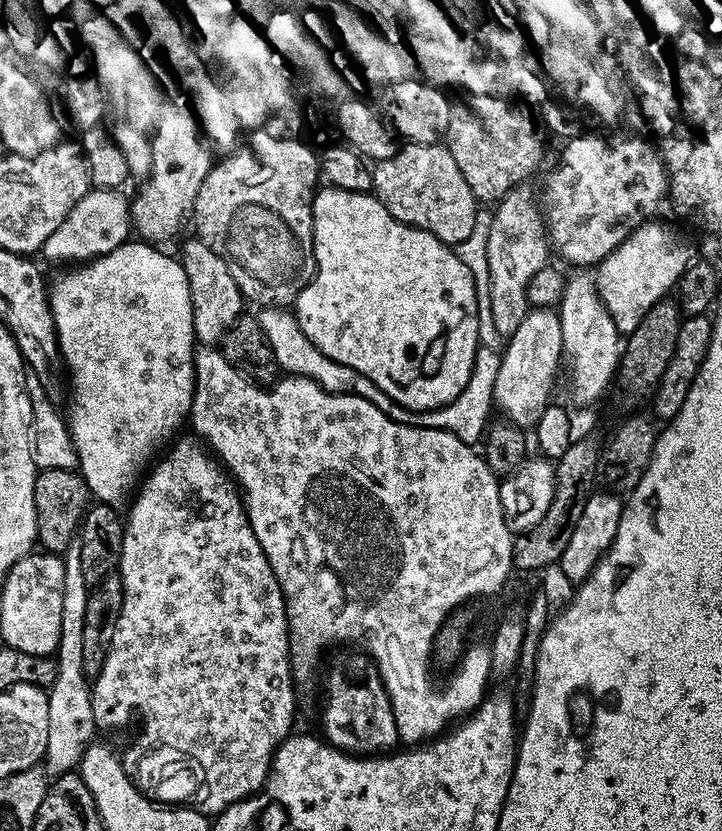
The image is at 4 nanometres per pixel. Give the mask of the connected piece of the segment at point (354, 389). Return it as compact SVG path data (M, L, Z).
M264 306L259 309L258 319L262 326L262 334L266 334L266 342L270 342L270 350L274 350L276 366L281 373L290 376L305 376L307 380L313 380L319 388L324 388L327 392L337 392L340 396L366 398L366 402L378 406L378 410L382 410L382 414L386 414L386 418L399 424L412 424L416 428L433 428L453 432L459 440L473 446L479 445L483 441L486 429L490 424L488 415L494 412L494 381L498 378L501 357L499 351L484 347L477 348L470 382L466 382L466 390L462 390L462 394L458 394L458 398L454 398L454 402L429 412L409 412L401 404L395 404L385 392L378 390L378 386L374 386L374 382L370 382L370 378L358 374L358 370L354 370L350 366L342 366L342 362L334 362L334 358L326 358L326 354L322 354L322 350L318 350L318 346L314 346L314 342L310 342L310 338L306 338L306 334L302 334L296 317L291 311Z

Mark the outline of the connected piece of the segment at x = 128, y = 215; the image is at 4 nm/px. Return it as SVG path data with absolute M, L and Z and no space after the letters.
M92 188L84 195L82 199L74 206L68 217L50 234L50 238L44 244L43 255L48 255L52 260L76 260L72 262L87 262L96 259L97 256L110 254L118 245L125 243L129 239L128 231L131 233L134 228L132 219L132 206L129 197L124 197L125 193L120 190L111 190L108 188Z

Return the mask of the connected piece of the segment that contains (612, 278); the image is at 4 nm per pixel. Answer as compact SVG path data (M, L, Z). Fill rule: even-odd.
M649 222L643 224L641 228L637 228L606 259L600 261L594 272L596 292L600 295L600 301L604 304L606 310L612 316L614 326L621 334L633 332L638 326L638 322L642 322L642 318L646 318L649 310L675 289L680 280L680 275L694 260L691 246L674 229L656 223L660 222Z

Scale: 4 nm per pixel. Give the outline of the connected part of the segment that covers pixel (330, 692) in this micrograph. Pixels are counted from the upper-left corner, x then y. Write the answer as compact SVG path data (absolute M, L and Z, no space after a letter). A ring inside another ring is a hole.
M363 651L341 652L344 653L333 662L328 672L328 681L322 684L324 713L320 716L320 724L324 727L323 739L332 747L357 756L374 756L395 749L401 738L388 691L376 665Z

